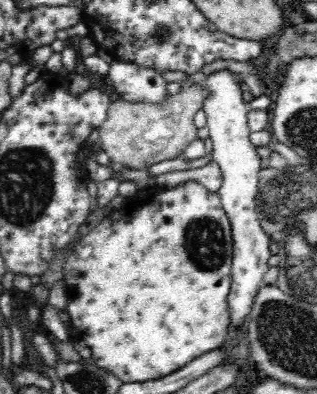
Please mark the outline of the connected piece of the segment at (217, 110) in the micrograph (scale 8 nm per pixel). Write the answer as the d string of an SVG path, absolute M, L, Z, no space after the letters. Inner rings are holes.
M221 69L210 73L205 81L209 97L203 101L204 111L212 141L212 157L222 171L223 180L218 191L220 202L229 218L233 238L231 255L231 285L227 295L229 325L239 329L245 318L249 317L257 292L263 286L263 278L269 265L271 237L262 228L256 210L261 168L261 156L256 146L249 140L252 132L248 128L249 107L243 99L241 85L235 72Z

